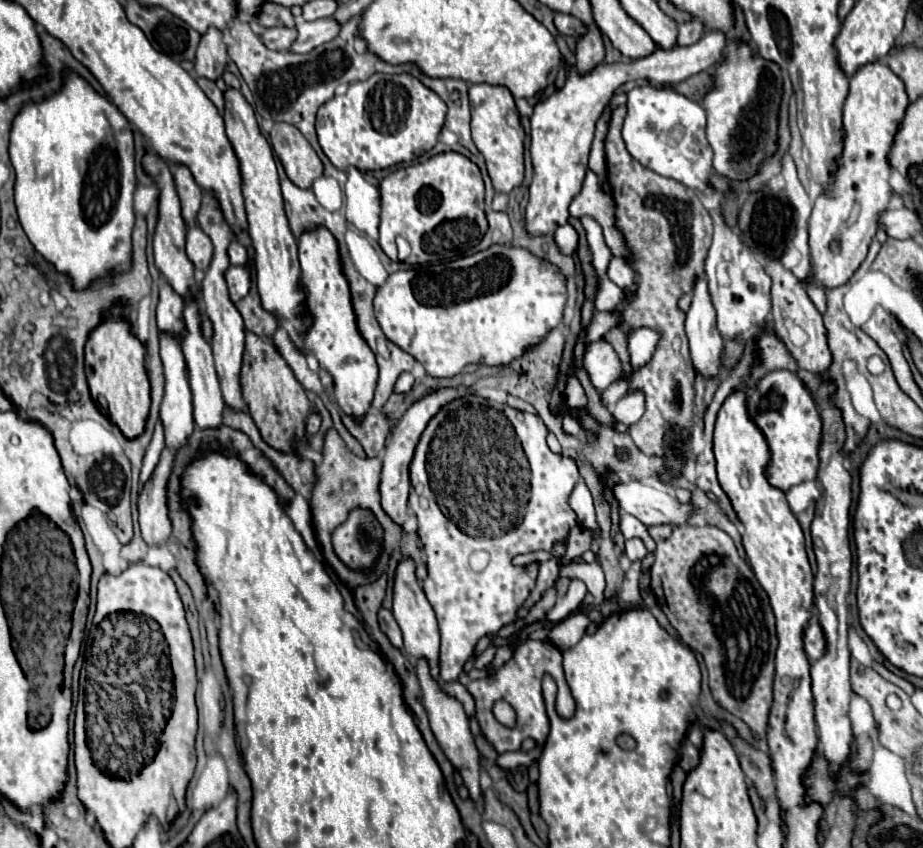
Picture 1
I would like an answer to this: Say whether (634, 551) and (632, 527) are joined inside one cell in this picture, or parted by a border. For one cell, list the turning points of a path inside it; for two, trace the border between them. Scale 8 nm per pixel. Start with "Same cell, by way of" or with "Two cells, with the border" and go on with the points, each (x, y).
Two cells, with the border (626, 540), (633, 538), (642, 539), (648, 551)

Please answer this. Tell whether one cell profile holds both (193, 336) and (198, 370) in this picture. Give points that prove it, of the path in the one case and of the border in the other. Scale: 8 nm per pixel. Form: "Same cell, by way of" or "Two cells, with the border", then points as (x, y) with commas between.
Same cell, by way of (196, 368)

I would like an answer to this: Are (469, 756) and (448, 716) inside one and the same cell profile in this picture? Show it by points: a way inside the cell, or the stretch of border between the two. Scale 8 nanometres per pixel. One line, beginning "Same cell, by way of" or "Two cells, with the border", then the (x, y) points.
Same cell, by way of (462, 736)

